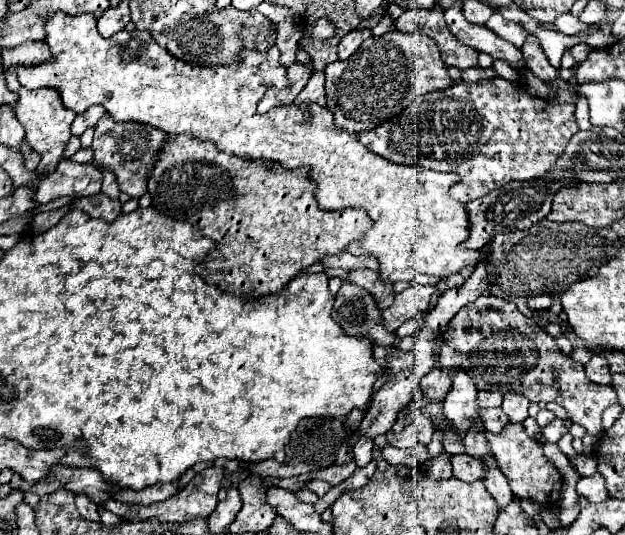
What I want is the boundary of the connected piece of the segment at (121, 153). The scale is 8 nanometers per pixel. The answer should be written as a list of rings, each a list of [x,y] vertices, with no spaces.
[[[103,114],[95,126],[95,138],[93,138],[93,150],[95,160],[93,164],[99,168],[109,168],[115,172],[117,182],[123,192],[127,192],[131,198],[141,198],[147,192],[147,176],[153,166],[155,154],[161,150],[165,140],[165,134],[153,126],[139,124],[139,122],[115,122],[111,114]]]

